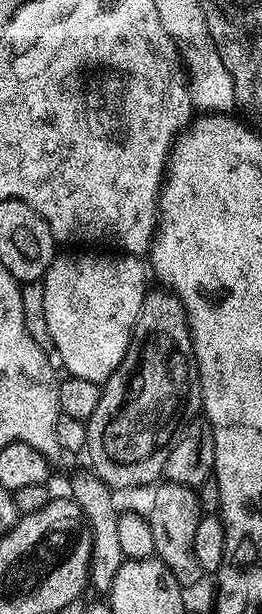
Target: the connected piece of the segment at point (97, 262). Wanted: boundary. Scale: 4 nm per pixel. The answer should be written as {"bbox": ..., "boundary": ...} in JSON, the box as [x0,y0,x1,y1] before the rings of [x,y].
{"bbox":[41,251,148,383],"boundary":[[[118,251],[102,252],[106,253],[55,256],[46,269],[46,276],[41,278],[44,317],[48,319],[57,360],[60,365],[62,360],[69,376],[99,383],[106,382],[121,367],[130,337],[134,334],[134,325],[148,296],[148,269],[141,256]]]}

